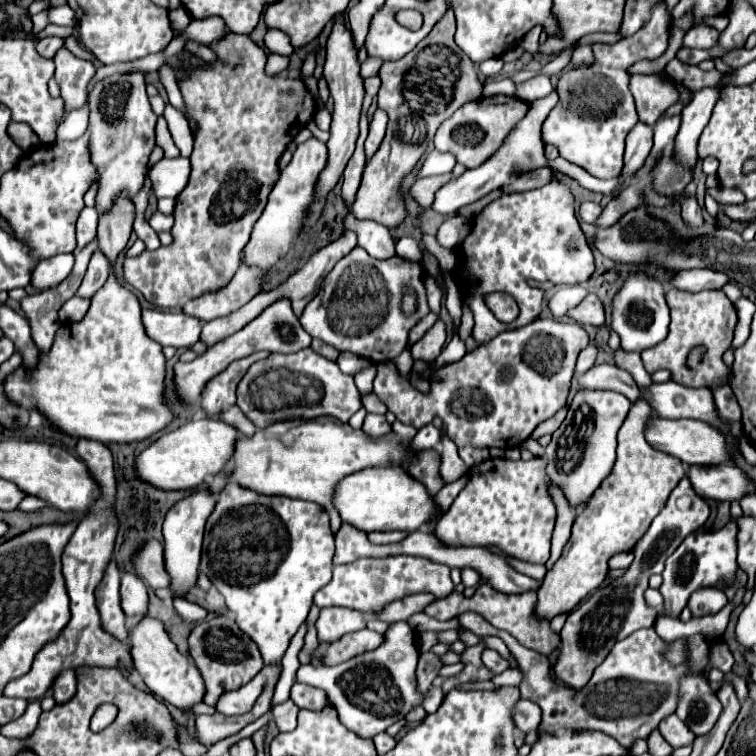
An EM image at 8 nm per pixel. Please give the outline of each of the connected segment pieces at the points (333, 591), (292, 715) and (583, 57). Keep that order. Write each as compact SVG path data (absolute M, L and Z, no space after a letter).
M392 555L392 557L362 557L348 565L336 565L332 581L322 587L314 595L314 605L318 609L324 607L350 607L358 609L364 615L380 611L384 605L402 599L412 593L428 591L436 599L448 597L454 591L454 585L450 581L450 569L438 563L432 563L424 557L412 557L412 555Z
M291 699L273 708L276 727L280 729L280 733L296 729L296 715L298 715L299 710L299 707Z
M582 45L582 47L578 47L578 49L574 51L572 61L570 61L570 65L568 65L566 69L576 69L576 67L580 67L580 65L592 65L592 61L594 61L594 55L591 46Z

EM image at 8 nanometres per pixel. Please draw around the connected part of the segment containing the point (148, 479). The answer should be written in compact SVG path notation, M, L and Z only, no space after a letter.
M220 419L188 421L176 431L164 433L134 459L134 473L142 483L160 491L180 491L198 487L204 477L216 475L228 463L238 439L238 431Z

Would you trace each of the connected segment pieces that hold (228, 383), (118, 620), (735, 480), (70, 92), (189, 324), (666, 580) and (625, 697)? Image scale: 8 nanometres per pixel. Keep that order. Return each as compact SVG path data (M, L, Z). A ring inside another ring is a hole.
M258 351L254 355L248 355L244 359L232 361L222 373L212 377L204 391L202 391L202 409L208 413L208 417L220 415L224 409L232 407L236 403L236 385L248 371L248 367L260 359L266 359L268 351Z
M112 559L104 571L102 581L96 587L96 607L100 611L102 629L118 641L126 641L126 615L120 607L120 571Z
M720 463L716 467L690 465L686 475L702 499L732 501L744 497L746 491L754 491L746 475L730 463Z
M66 47L58 49L58 53L54 55L54 63L56 63L54 79L60 83L66 111L82 107L88 97L86 93L88 79L92 79L92 75L96 73L94 65L86 59L74 57Z
M142 309L142 325L146 335L162 347L172 345L176 349L192 347L200 337L200 321L182 311Z
M726 523L720 531L714 533L692 533L682 545L666 559L666 567L662 571L660 593L664 597L664 615L678 619L682 609L686 607L690 595L702 587L718 587L722 589L730 579L734 579L738 563L736 563L736 523Z
M652 627L640 629L612 647L608 657L594 669L594 675L588 681L588 685L584 685L582 689L572 689L568 685L556 683L550 677L550 661L546 655L522 647L506 631L500 631L498 637L504 639L504 643L518 661L518 669L524 675L520 681L522 697L542 707L542 723L538 727L540 731L544 733L558 733L560 729L602 731L614 737L616 741L624 743L624 747L630 747L638 737L648 739L648 735L658 727L660 719L676 711L678 677L684 675L688 667L692 667L694 671L704 671L710 659L710 643L702 635L694 635L690 637L692 643L690 663L672 667L662 657L664 641L658 637L658 633Z

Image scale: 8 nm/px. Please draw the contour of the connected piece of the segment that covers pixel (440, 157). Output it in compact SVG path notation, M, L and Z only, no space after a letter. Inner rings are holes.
M430 151L424 167L420 169L420 177L426 175L442 175L442 173L450 173L456 165L456 157L450 153L440 153L440 151Z

